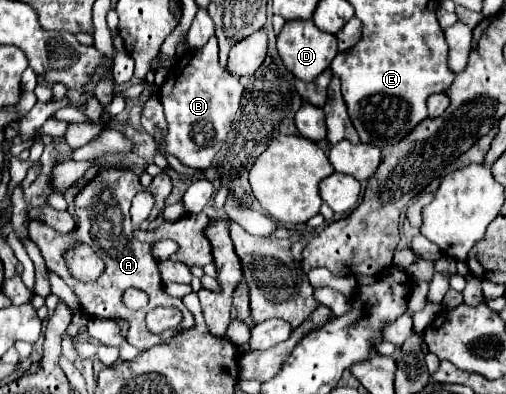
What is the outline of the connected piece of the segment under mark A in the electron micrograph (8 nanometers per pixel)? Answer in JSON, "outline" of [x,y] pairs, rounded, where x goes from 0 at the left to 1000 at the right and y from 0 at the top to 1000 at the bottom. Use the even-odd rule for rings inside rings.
{"outline":[[[223,421],[223,426],[196,426],[192,447],[184,457],[176,457],[156,492],[148,497],[148,543],[152,543],[152,574],[148,584],[121,594],[113,584],[93,579],[85,563],[77,558],[61,558],[57,569],[57,599],[61,609],[77,624],[81,650],[89,655],[89,670],[101,690],[117,695],[136,731],[148,741],[148,751],[156,756],[156,772],[164,782],[168,797],[188,802],[188,807],[227,807],[227,812],[251,812],[255,817],[255,848],[251,848],[251,868],[275,888],[291,888],[302,883],[306,873],[322,873],[326,863],[342,858],[342,853],[306,853],[291,838],[287,827],[287,787],[255,787],[243,777],[239,751],[251,731],[275,731],[283,741],[294,746],[294,777],[291,782],[306,782],[306,777],[350,777],[350,782],[366,782],[362,766],[354,756],[338,756],[330,741],[322,741],[322,716],[310,685],[310,660],[298,645],[298,619],[279,619],[271,604],[263,604],[259,594],[259,553],[255,553],[255,528],[259,528],[259,508],[271,487],[279,482],[298,482],[298,492],[306,497],[306,523],[298,548],[279,569],[279,579],[291,579],[298,558],[306,558],[322,528],[326,528],[326,508],[342,482],[338,452],[330,442],[322,447],[306,447],[294,467],[294,477],[283,477],[283,467],[275,462],[275,447],[247,421]],[[144,614],[168,614],[176,619],[204,660],[208,660],[208,695],[188,711],[188,716],[156,716],[148,711],[136,685],[128,680],[125,665],[125,640],[132,635],[132,624],[140,624]]]}

